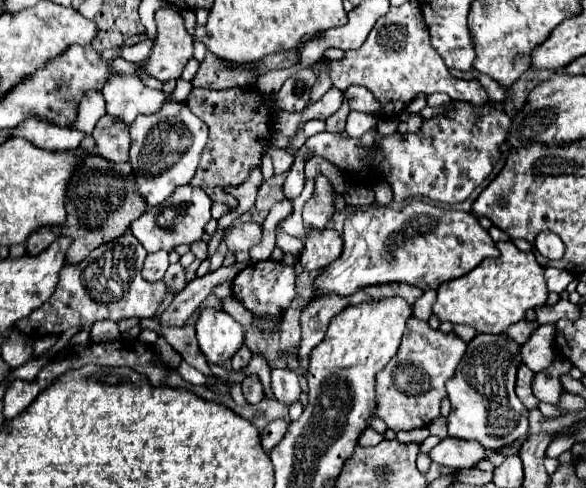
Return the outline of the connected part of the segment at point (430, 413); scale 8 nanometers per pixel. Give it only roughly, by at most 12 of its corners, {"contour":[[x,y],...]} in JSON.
{"contour":[[411,316],[377,374],[393,432],[429,426],[465,342]]}

